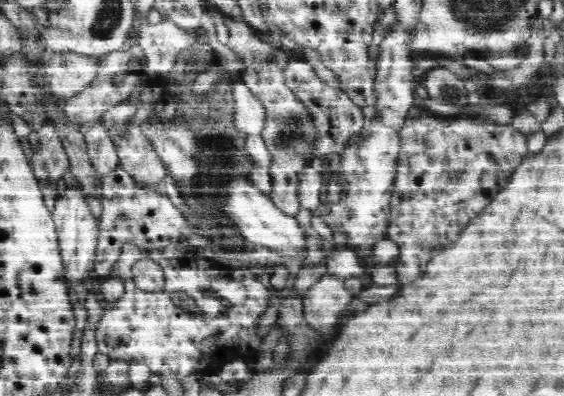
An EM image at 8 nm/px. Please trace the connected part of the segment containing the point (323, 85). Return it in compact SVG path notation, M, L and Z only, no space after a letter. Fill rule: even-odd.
M287 58L287 64L282 72L285 72L285 79L289 82L289 87L297 90L297 96L315 115L318 134L321 138L320 146L317 147L317 157L335 154L337 158L342 158L350 137L360 134L367 123L363 117L362 107L357 105L343 89L333 88L327 82L323 82L315 66L307 62L305 58Z

